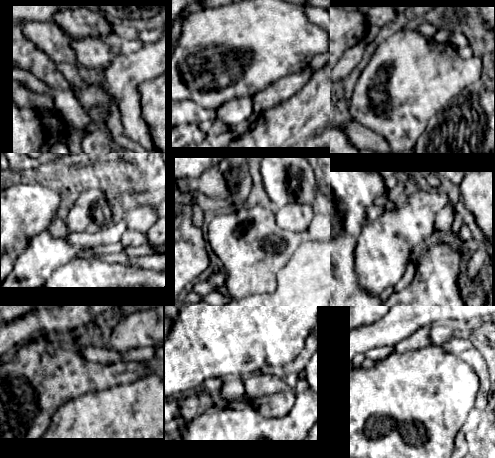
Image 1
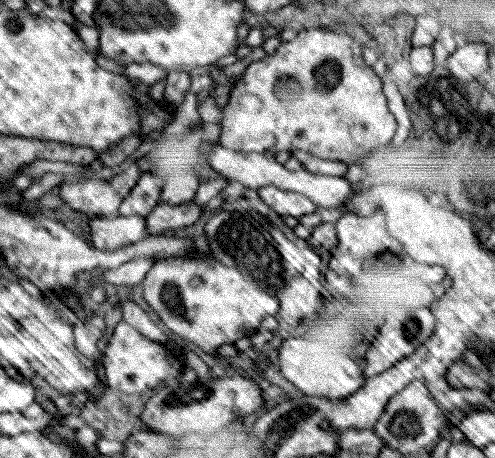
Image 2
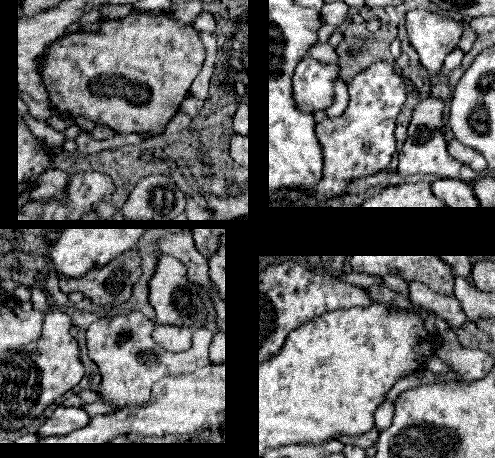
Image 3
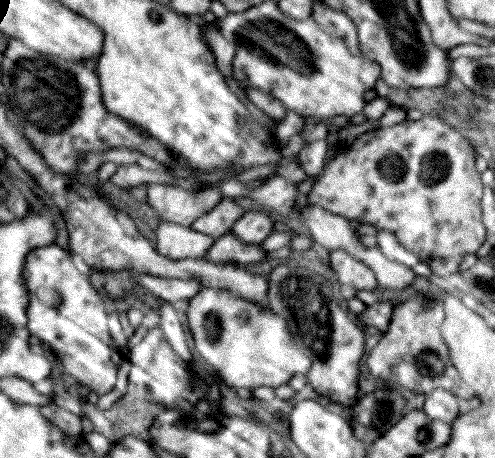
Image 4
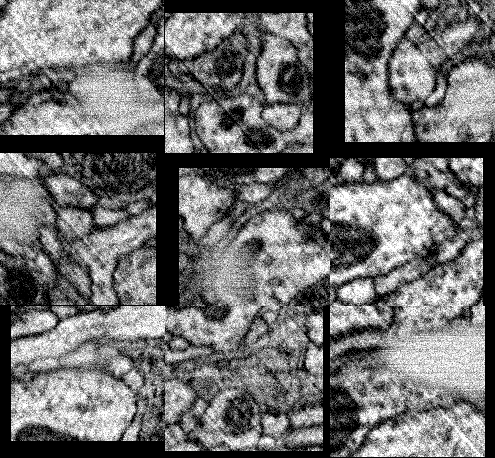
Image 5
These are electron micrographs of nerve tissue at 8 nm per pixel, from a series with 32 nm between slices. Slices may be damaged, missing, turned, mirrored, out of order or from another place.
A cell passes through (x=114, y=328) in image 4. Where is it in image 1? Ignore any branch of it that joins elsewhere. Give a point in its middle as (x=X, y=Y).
(x=444, y=219)

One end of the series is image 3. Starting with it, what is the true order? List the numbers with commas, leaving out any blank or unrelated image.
3, 5, 1, 2, 4

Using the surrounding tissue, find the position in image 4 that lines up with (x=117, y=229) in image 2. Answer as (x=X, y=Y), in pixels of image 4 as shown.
(x=185, y=243)

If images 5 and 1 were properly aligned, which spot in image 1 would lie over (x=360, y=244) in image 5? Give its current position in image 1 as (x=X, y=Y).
(x=233, y=65)

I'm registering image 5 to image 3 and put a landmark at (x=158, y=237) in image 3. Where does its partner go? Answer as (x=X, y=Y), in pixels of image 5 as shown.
(x=270, y=17)

